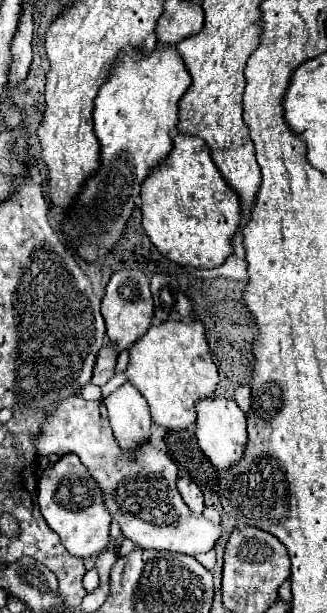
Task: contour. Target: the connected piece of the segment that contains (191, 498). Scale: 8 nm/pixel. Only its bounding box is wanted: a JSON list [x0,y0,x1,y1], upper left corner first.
[177,476,205,516]

